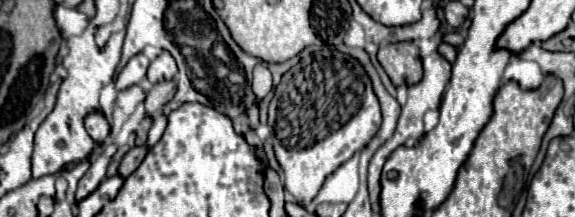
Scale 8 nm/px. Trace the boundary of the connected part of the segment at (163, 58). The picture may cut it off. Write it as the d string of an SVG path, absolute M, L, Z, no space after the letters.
M163 51L155 61L151 61L149 71L147 71L147 79L151 83L159 83L159 81L169 81L177 75L177 63L173 59L173 55L169 51Z

